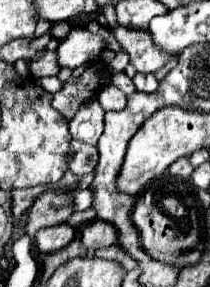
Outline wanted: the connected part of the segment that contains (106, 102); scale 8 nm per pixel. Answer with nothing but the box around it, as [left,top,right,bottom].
[99,85,127,111]

